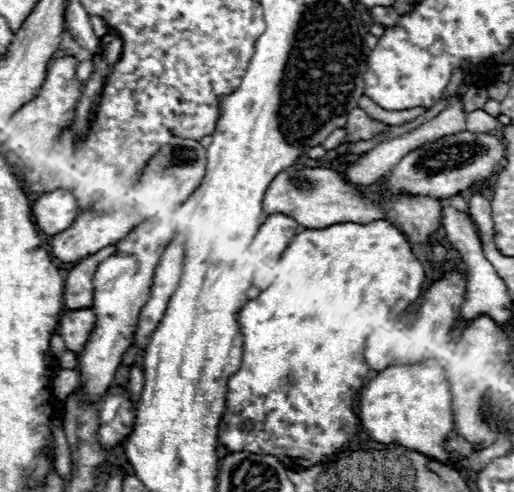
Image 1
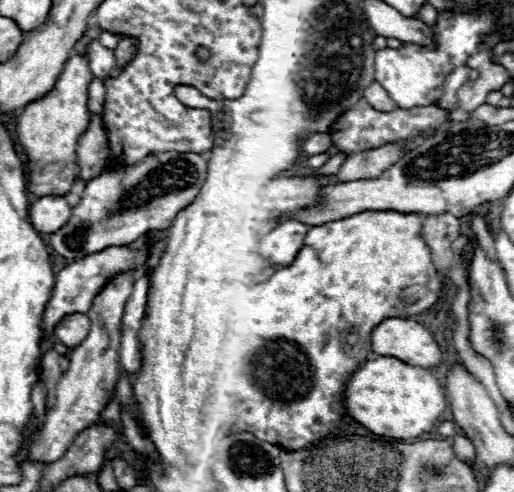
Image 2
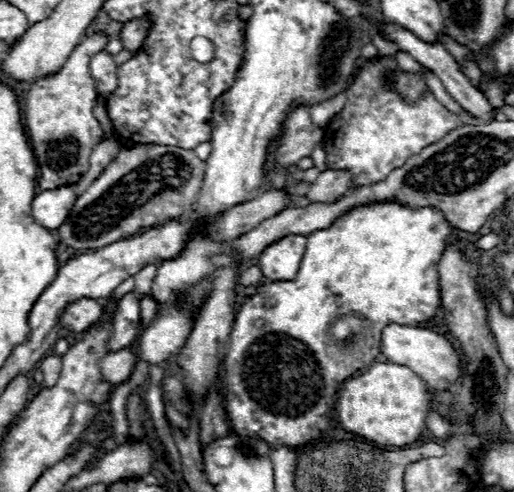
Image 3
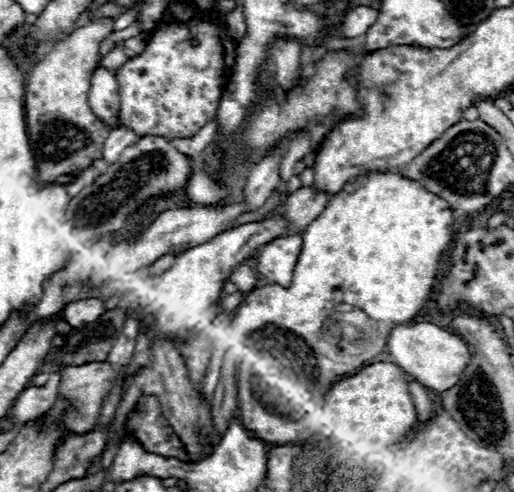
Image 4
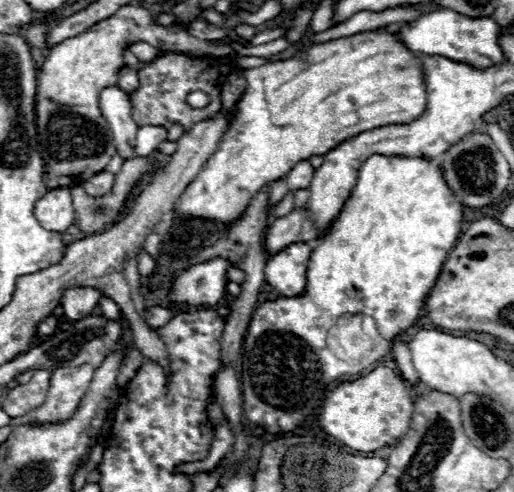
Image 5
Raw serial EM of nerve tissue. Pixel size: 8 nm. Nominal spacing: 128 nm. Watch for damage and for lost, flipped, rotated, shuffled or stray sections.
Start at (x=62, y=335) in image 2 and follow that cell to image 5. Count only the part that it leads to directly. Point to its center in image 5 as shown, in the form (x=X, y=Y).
(x=78, y=301)

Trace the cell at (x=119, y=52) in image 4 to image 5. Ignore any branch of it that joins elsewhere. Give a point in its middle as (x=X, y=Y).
(x=129, y=81)

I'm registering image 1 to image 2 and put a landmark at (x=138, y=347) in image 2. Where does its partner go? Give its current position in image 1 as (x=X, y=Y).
(x=145, y=345)

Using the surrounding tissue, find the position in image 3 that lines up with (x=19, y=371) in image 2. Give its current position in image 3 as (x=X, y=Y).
(x=20, y=365)

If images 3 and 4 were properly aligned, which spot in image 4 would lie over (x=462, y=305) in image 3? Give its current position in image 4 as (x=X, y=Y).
(x=456, y=301)

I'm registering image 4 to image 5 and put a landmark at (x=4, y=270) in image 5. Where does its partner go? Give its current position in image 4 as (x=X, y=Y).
(x=10, y=274)

